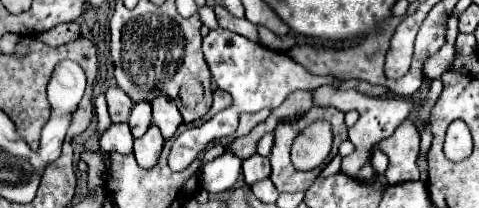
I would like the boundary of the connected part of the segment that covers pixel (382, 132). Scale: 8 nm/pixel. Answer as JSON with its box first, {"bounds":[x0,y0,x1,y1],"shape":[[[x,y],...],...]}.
{"bounds":[314,85,420,177],"shape":[[[324,85],[324,87],[318,87],[314,91],[314,105],[318,107],[336,107],[340,111],[358,111],[360,113],[360,119],[356,121],[354,127],[350,127],[350,141],[356,145],[356,151],[350,153],[348,157],[342,159],[342,171],[350,177],[354,177],[358,173],[358,169],[370,161],[370,149],[386,139],[388,135],[394,133],[394,129],[412,113],[412,109],[420,107],[420,103],[416,103],[416,99],[412,97],[386,97],[386,99],[378,99],[378,97],[370,97],[370,95],[364,95],[356,89],[348,89],[348,91],[336,91],[332,89],[332,85]]]}

